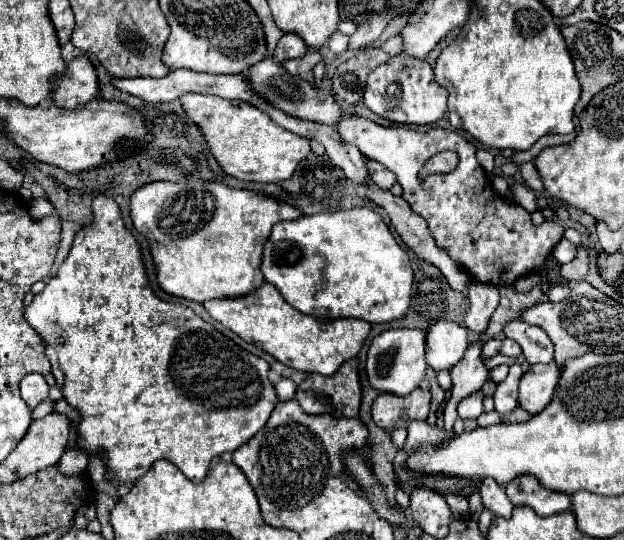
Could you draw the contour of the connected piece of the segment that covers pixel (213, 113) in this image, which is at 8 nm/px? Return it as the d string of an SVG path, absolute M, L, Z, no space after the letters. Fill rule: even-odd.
M183 94L181 104L191 120L201 128L207 138L209 150L221 168L239 178L249 182L281 182L293 176L295 168L301 160L305 160L311 152L311 142L289 130L277 126L265 112L259 108L239 102L239 100L225 100L219 96L207 94Z

